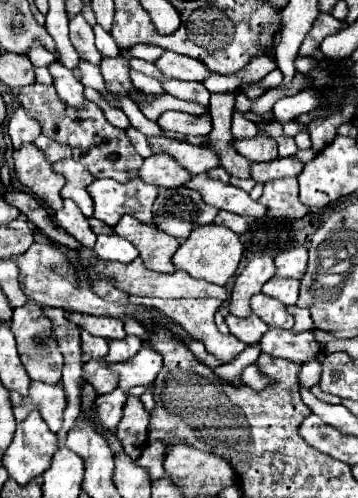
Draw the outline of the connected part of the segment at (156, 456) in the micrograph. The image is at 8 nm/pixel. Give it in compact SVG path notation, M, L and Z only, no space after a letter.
M150 442L144 452L140 454L140 458L136 460L138 466L142 466L148 472L150 480L158 480L160 476L164 476L164 446L162 442Z

